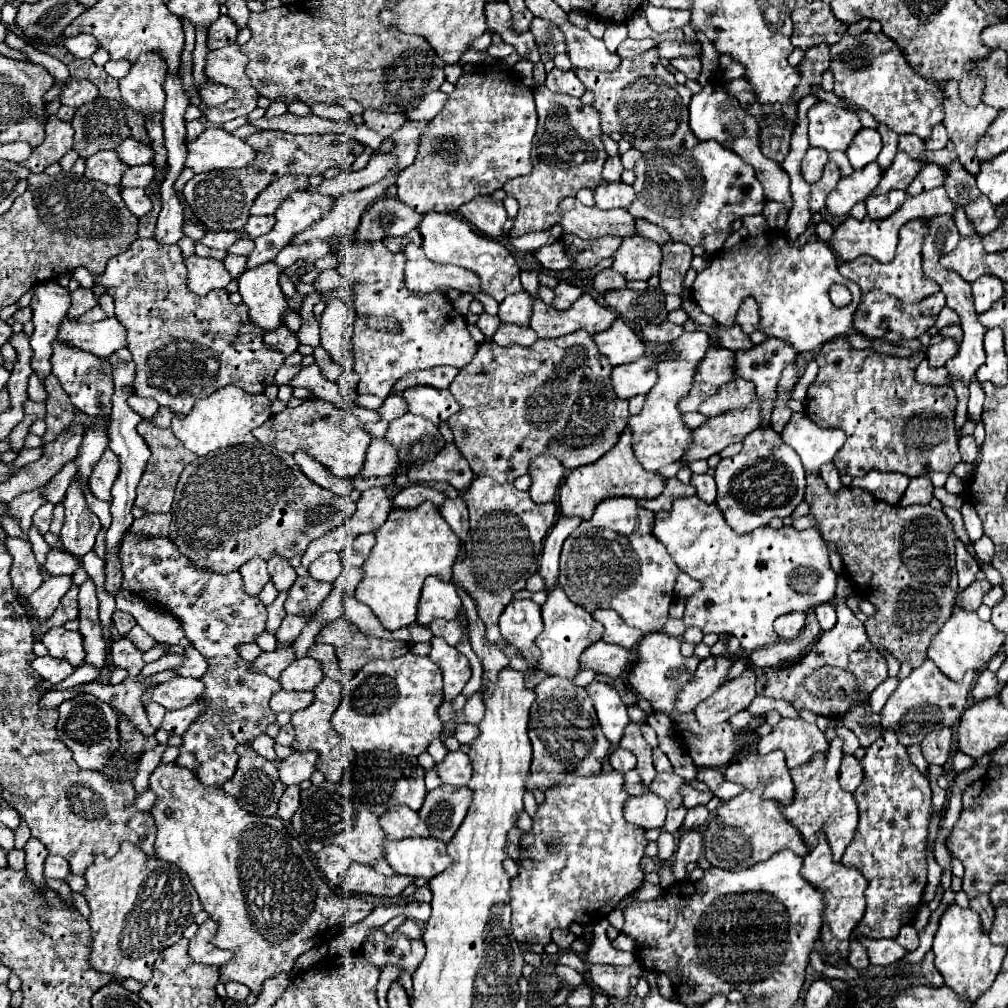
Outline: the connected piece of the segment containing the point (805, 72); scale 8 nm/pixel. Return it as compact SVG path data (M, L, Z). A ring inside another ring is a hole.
M818 44L818 46L808 48L804 52L804 60L796 66L796 70L800 74L800 84L796 86L792 100L798 102L802 96L812 94L812 86L820 86L822 72L828 70L828 66L830 66L828 44Z

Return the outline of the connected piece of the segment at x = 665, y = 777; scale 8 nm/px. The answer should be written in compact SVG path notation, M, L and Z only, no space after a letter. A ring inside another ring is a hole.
M674 770L670 772L662 772L658 774L652 784L650 784L650 790L654 794L660 794L664 796L672 808L676 806L682 806L682 796L680 796L680 788L686 784L686 780L682 776L678 776Z

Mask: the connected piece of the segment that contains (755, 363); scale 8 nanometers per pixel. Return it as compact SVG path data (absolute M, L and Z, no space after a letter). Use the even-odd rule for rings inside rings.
M768 338L766 342L752 348L752 352L736 354L736 372L740 372L740 378L756 384L756 394L762 400L762 408L764 408L762 426L770 424L772 396L776 392L782 370L794 358L796 358L796 350L788 348L784 340L776 340L776 338Z

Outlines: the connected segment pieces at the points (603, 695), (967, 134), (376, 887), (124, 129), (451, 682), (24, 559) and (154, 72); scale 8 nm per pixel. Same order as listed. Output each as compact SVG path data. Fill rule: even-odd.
M592 682L586 688L588 688L588 694L592 694L594 708L596 708L598 722L602 726L604 736L612 746L618 746L624 736L624 728L630 724L626 704L618 696L618 692L608 684Z
M948 80L944 92L946 92L944 126L948 130L950 140L956 144L960 164L970 174L976 174L980 170L980 160L976 158L978 140L986 134L986 130L996 120L1000 110L986 106L984 102L980 102L976 108L964 104L958 94L958 80Z
M352 862L340 887L345 892L358 892L358 894L364 892L364 894L392 898L392 896L398 896L412 882L414 882L414 876L404 876L404 874L384 876L384 874L378 874L372 866Z
M102 96L76 110L72 128L76 130L74 150L80 156L92 156L100 150L118 150L118 146L130 138L122 102Z
M432 638L432 648L428 656L440 666L444 674L444 700L452 702L470 680L472 672L468 658L440 638Z
M6 538L6 548L8 554L12 556L10 578L12 578L14 590L18 592L18 596L28 598L42 584L42 574L36 564L32 546L24 544L24 540L20 538Z
M146 52L130 68L128 76L120 78L122 102L126 102L134 112L142 114L148 122L154 114L164 112L164 60Z

